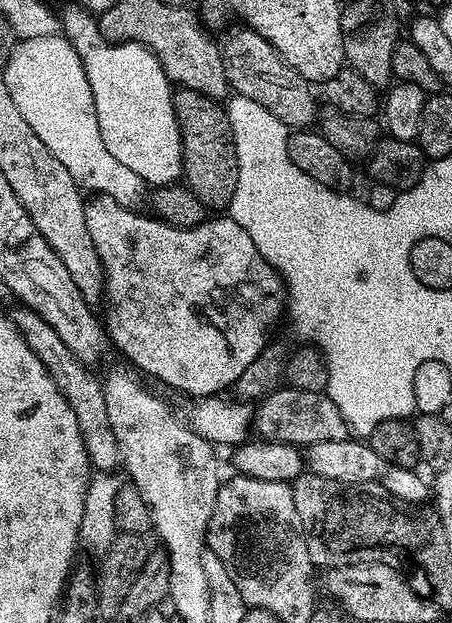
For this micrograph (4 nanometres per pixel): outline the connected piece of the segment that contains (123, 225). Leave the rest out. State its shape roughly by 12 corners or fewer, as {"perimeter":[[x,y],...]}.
{"perimeter":[[101,192],[111,343],[214,396],[269,343],[284,280],[231,218],[176,228]]}

